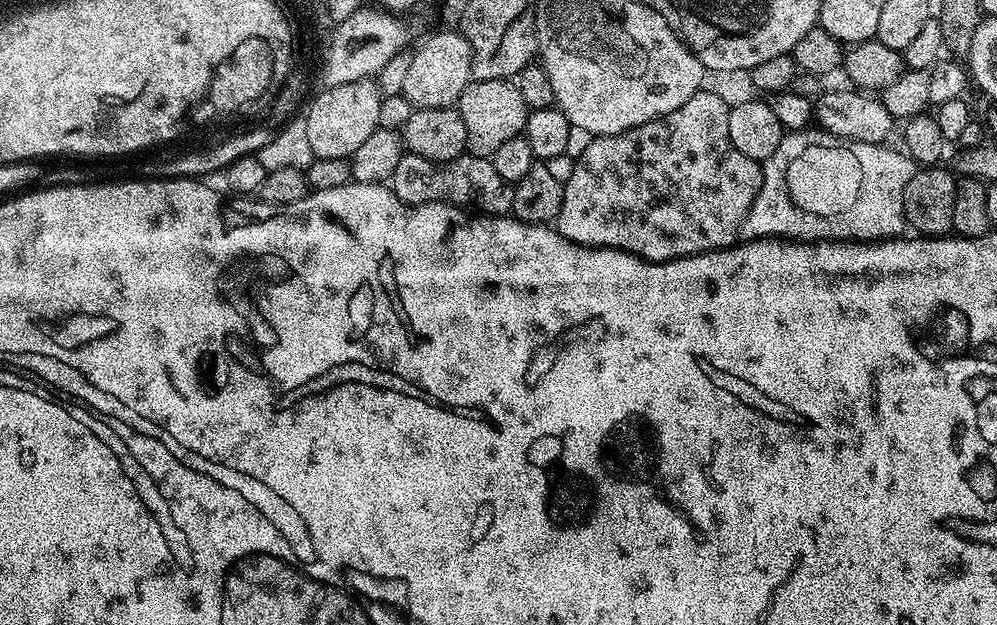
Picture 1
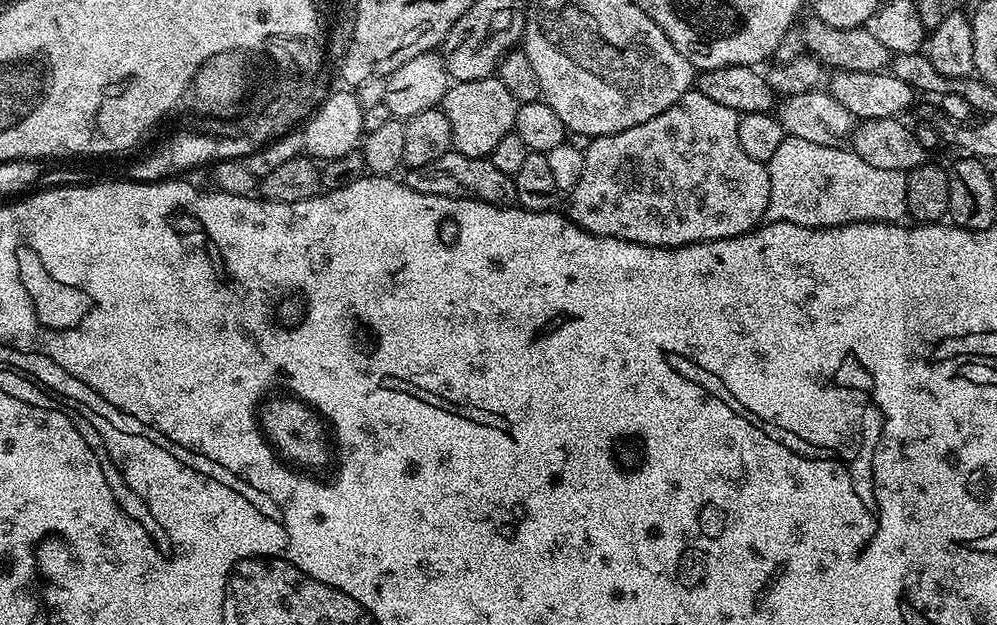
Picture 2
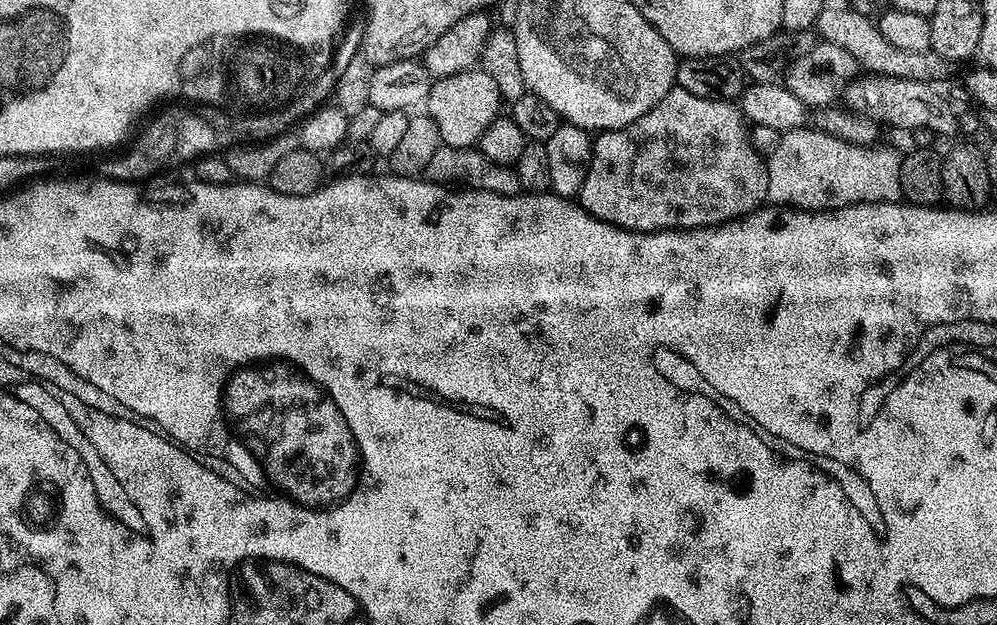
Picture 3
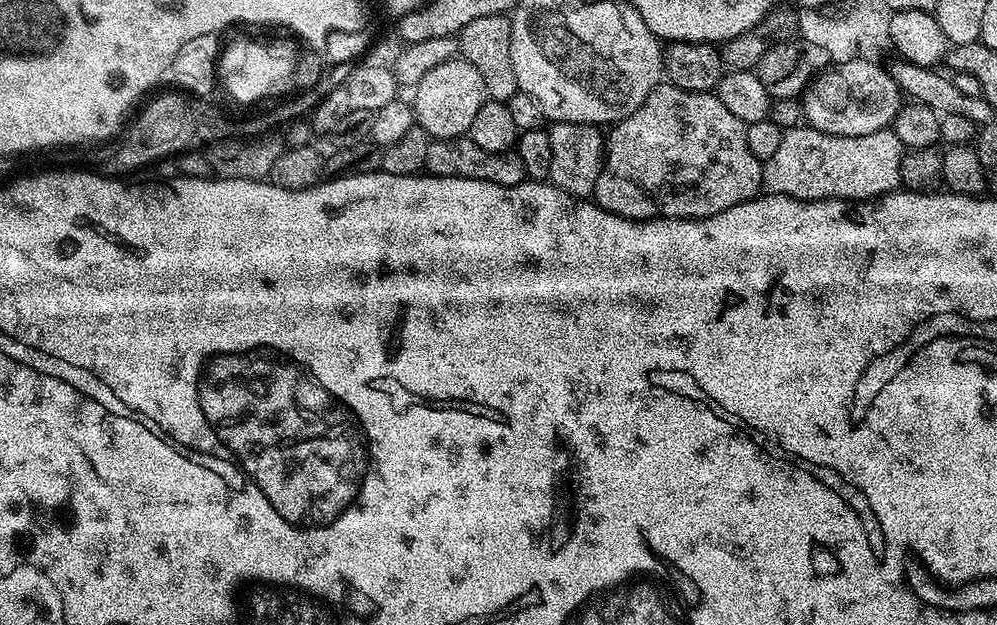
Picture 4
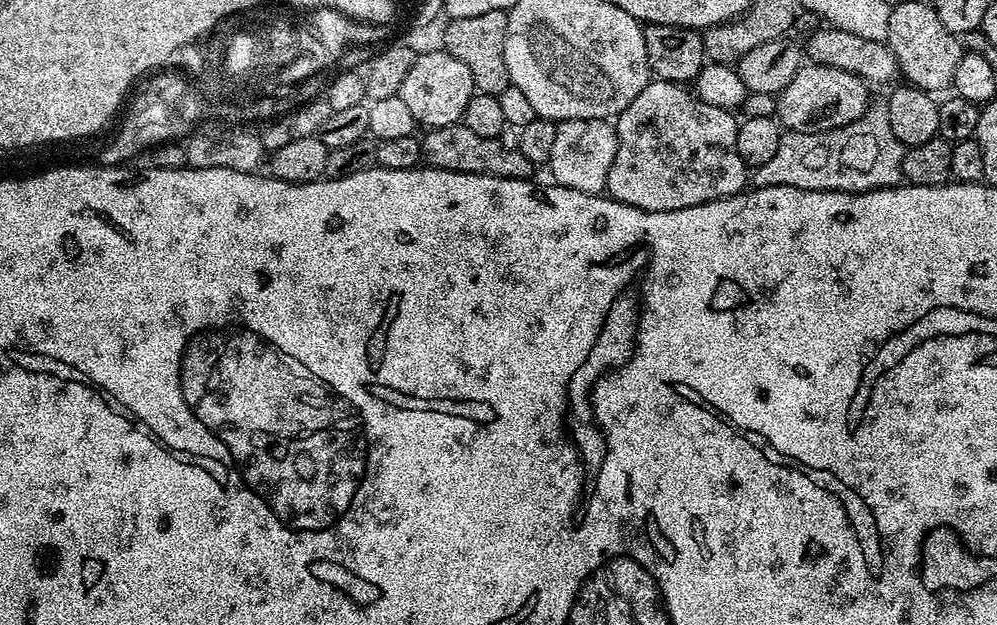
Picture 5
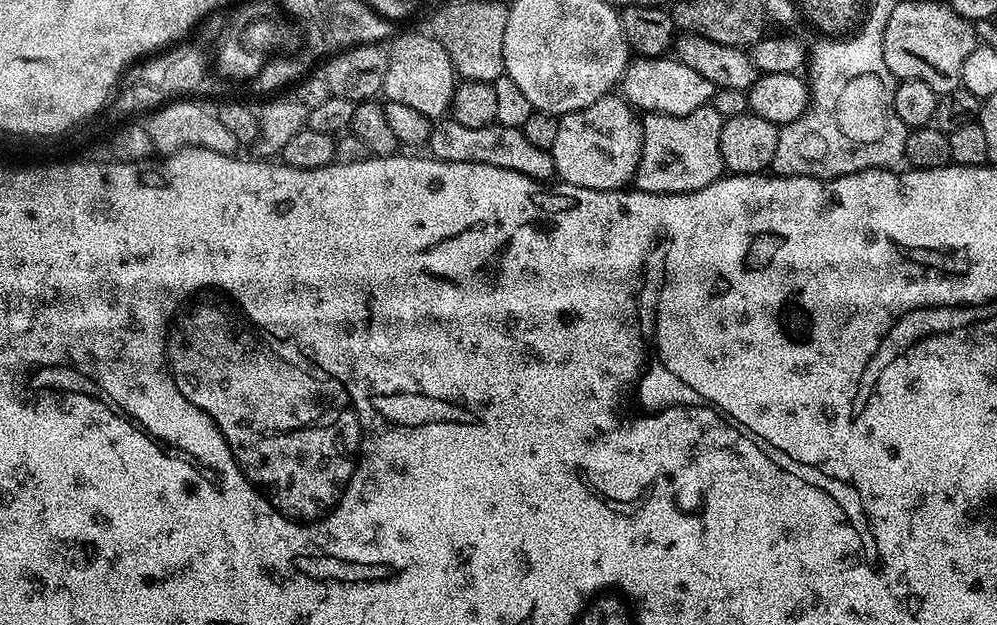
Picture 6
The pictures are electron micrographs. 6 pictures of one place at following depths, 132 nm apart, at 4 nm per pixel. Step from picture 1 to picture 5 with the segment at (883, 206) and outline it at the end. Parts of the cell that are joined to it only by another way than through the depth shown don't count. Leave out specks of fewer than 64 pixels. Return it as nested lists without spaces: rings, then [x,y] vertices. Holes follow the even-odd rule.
[[[869,103],[867,110],[854,122],[829,132],[785,131],[778,142],[774,158],[751,173],[750,180],[755,187],[794,186],[802,190],[823,192],[873,192],[875,188],[895,188],[902,180],[902,158],[906,149],[894,138],[890,130],[887,103]]]

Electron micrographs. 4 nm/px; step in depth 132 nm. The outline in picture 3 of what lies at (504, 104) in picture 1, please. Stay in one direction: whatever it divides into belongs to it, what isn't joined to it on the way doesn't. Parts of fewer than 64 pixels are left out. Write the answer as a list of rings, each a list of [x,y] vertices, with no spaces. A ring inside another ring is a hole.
[[[479,67],[471,68],[462,74],[450,74],[441,80],[432,80],[428,85],[426,114],[438,126],[441,144],[449,144],[455,148],[471,148],[479,145],[482,134],[490,122],[501,115],[502,101],[500,91],[490,78]]]

